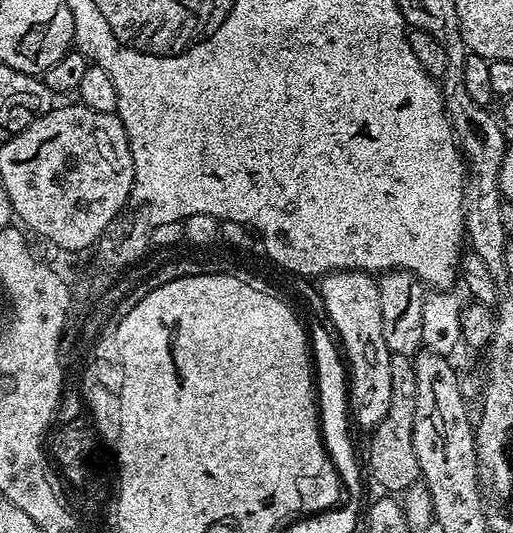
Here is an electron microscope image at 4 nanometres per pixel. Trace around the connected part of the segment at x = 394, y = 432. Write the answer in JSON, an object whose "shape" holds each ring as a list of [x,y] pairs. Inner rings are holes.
{"shape":[[[392,353],[389,375],[393,379],[389,411],[385,411],[385,419],[381,419],[381,423],[370,434],[371,446],[367,449],[365,465],[367,469],[371,468],[372,479],[383,488],[380,490],[399,495],[420,480],[417,451],[413,451],[413,415],[417,411],[417,375],[414,360]]]}

